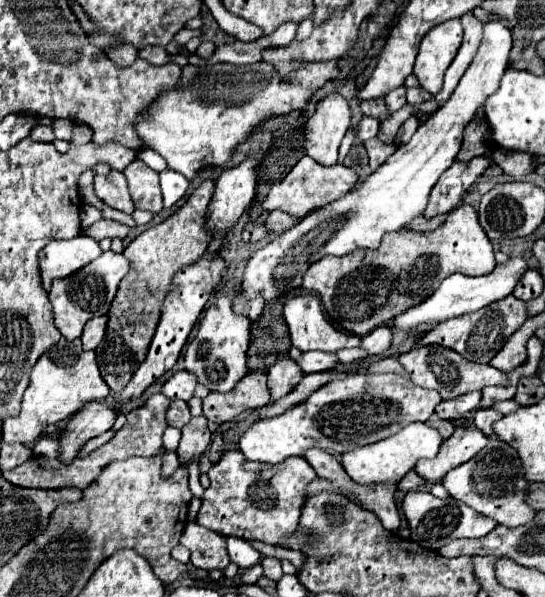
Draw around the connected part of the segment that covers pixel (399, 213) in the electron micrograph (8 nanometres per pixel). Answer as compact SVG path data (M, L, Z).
M499 20L485 22L483 40L477 48L477 54L451 98L437 112L433 112L427 122L421 122L413 138L399 146L385 164L381 164L367 176L365 182L359 184L359 188L353 188L351 194L345 194L329 206L307 214L297 226L285 230L285 234L279 234L275 240L261 246L249 258L243 274L245 296L253 298L257 292L261 292L265 300L273 300L279 294L299 288L307 268L323 256L345 256L355 248L375 250L385 232L399 230L421 216L429 202L431 188L455 162L463 140L463 128L471 122L477 108L499 88L499 80L505 74L509 52L513 48L511 40L511 30Z

